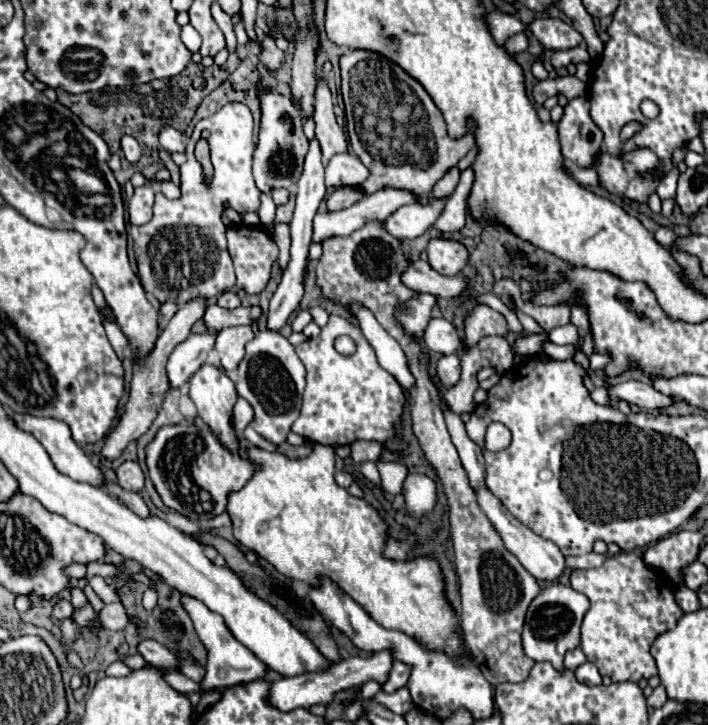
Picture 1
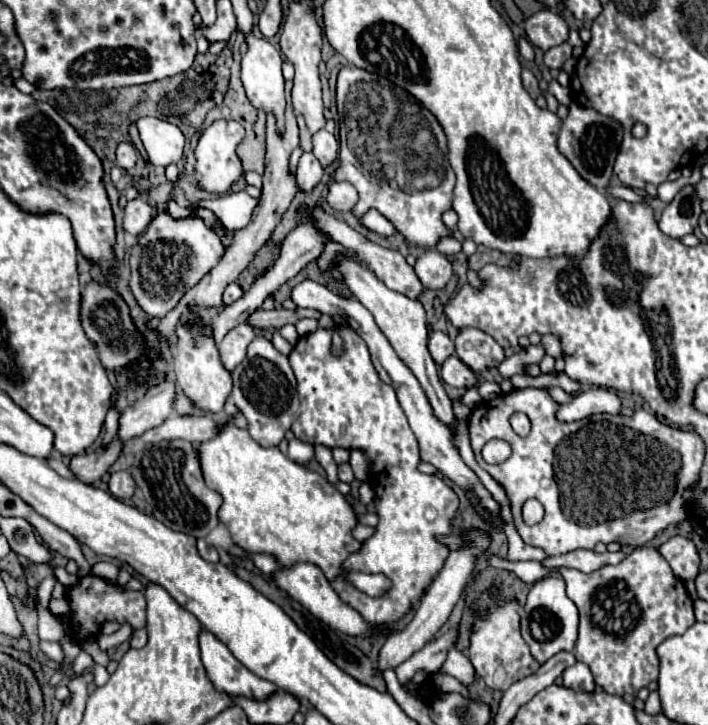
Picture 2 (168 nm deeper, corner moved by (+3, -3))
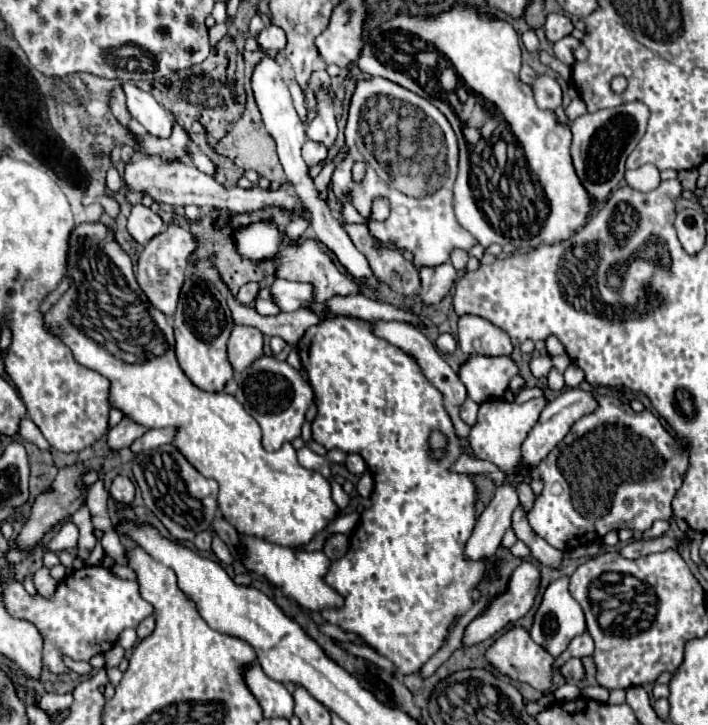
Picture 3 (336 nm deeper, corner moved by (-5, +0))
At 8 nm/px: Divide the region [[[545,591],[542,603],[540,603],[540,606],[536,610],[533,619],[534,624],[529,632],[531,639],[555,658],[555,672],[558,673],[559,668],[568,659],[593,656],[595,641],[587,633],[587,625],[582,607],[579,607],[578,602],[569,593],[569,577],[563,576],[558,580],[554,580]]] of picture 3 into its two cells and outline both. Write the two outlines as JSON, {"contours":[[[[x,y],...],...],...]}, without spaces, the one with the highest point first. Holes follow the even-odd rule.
{"contours":[[[[563,576],[558,580],[554,580],[545,591],[542,603],[536,610],[533,619],[534,624],[529,632],[531,639],[538,646],[546,649],[552,657],[558,658],[568,648],[568,644],[574,637],[582,634],[582,632],[587,632],[587,625],[582,607],[579,607],[578,602],[569,593],[569,577]]],[[[587,632],[574,637],[568,644],[568,648],[560,654],[560,657],[555,658],[555,672],[559,672],[559,668],[566,663],[568,659],[583,658],[585,656],[593,656],[595,650],[595,641]]]]}

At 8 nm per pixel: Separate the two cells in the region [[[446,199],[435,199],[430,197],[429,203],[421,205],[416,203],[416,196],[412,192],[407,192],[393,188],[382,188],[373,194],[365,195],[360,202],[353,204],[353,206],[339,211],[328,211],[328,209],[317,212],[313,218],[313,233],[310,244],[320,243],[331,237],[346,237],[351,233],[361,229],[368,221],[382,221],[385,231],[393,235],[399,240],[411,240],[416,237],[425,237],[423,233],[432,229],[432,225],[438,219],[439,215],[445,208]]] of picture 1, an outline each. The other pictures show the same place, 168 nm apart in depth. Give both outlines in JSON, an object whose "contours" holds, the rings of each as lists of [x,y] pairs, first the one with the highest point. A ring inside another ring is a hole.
{"contours":[[[[382,188],[373,194],[365,195],[360,202],[353,204],[353,206],[339,211],[328,211],[328,209],[317,212],[313,218],[313,233],[310,244],[320,243],[331,237],[346,237],[351,233],[361,229],[368,221],[382,221],[392,215],[394,211],[401,206],[413,204],[416,202],[416,196],[412,192],[407,192],[393,188]]],[[[432,196],[429,203],[425,205],[415,202],[401,206],[388,218],[382,220],[385,231],[399,240],[423,238],[427,227],[430,231],[436,219],[443,212],[445,203],[447,203],[447,198],[438,200]]]]}

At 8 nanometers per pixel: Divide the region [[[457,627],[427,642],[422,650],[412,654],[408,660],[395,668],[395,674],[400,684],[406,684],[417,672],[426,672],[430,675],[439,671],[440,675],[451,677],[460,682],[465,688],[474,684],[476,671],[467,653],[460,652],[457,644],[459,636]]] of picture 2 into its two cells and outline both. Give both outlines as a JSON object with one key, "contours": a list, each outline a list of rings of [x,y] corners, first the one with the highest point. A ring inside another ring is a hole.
{"contours":[[[[457,627],[451,628],[448,632],[427,642],[422,650],[418,650],[408,660],[398,665],[395,668],[395,674],[400,684],[406,684],[417,672],[422,671],[430,675],[439,671],[443,662],[446,661],[447,650],[457,644],[458,633]]],[[[455,645],[447,650],[446,661],[440,667],[440,675],[451,677],[460,682],[465,688],[470,688],[474,684],[476,671],[472,662],[467,658],[467,653],[460,652]]]]}

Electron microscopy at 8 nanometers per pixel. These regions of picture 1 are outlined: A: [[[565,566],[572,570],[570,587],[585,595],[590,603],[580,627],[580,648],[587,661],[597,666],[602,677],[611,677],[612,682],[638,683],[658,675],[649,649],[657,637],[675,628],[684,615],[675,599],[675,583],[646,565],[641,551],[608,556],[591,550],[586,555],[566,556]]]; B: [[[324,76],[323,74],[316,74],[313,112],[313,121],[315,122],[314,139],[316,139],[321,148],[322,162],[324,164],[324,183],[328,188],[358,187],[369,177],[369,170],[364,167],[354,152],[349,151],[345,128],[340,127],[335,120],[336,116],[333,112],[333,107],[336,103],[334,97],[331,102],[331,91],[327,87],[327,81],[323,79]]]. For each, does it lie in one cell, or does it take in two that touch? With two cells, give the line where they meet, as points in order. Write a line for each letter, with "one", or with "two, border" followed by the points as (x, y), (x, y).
A: two, border (608, 556), (599, 566), (594, 568), (572, 570)
B: two, border (348, 151), (337, 152), (324, 166)

